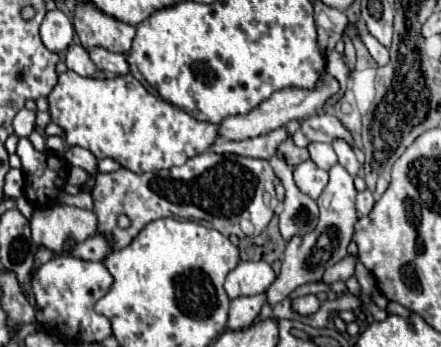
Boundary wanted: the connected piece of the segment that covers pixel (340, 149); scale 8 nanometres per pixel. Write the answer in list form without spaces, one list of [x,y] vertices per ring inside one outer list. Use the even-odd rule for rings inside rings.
[[[335,138],[335,140],[331,142],[331,146],[333,146],[333,150],[335,150],[337,158],[339,158],[339,164],[345,166],[345,170],[347,170],[351,176],[357,176],[361,164],[359,164],[359,160],[357,160],[357,156],[355,156],[351,144],[347,144],[347,142],[341,140],[341,138]]]

